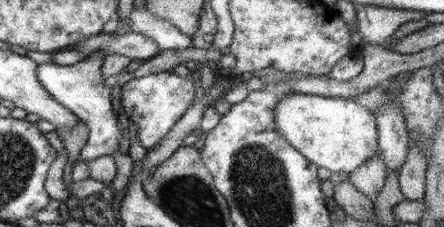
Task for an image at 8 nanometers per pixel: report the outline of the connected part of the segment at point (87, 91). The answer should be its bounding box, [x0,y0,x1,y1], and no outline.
[36,50,122,161]

